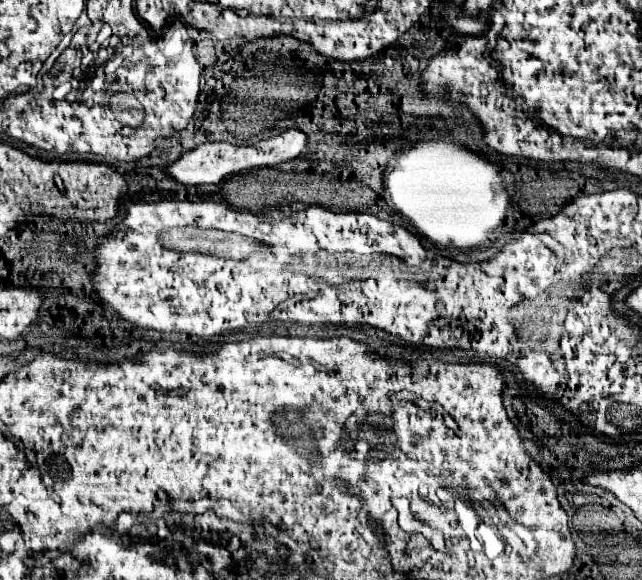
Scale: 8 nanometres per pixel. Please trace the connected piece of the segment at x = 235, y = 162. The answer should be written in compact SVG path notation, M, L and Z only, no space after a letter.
M285 130L277 136L261 140L257 144L227 144L227 142L203 144L195 150L185 152L177 162L167 166L165 170L181 184L219 184L225 178L239 174L239 172L245 172L245 170L275 168L281 162L287 162L287 160L301 156L305 146L307 146L307 136L301 130Z

